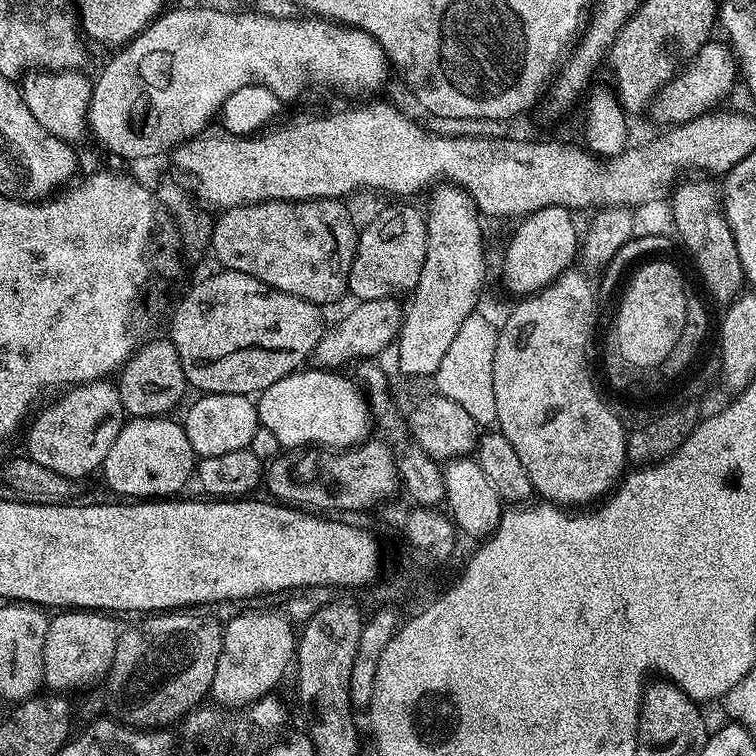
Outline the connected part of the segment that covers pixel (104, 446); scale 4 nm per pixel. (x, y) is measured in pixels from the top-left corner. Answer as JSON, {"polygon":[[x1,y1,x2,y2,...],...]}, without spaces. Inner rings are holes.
{"polygon":[[107,379,93,380,90,384,78,384,67,389,61,400,56,400,36,421,28,432,27,455,46,470,62,474,73,482,96,472,114,445,120,429,126,423,126,413,120,401,120,390],[112,416,112,424,100,424]]}

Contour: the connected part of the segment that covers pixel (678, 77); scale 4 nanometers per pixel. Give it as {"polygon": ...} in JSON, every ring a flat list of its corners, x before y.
{"polygon":[[709,42,702,46,702,50,698,50,698,54,687,61,677,71,672,79,667,80,661,88,652,97,650,105,650,113,652,112,652,120,656,124,664,124,660,126,675,126,677,124,685,124,694,118,703,116,706,112,711,112,717,107,719,100,724,100,732,92,732,87,735,86,736,80,738,84,738,60,734,52,727,43]]}

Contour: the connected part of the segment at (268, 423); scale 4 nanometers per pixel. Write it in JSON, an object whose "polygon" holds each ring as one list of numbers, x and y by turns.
{"polygon":[[336,370,304,371,291,372,258,396,256,413,260,415,260,426,278,438,281,449,323,446,328,450,343,450,369,439,368,427,374,413,361,385,355,379,339,376,341,373]]}

